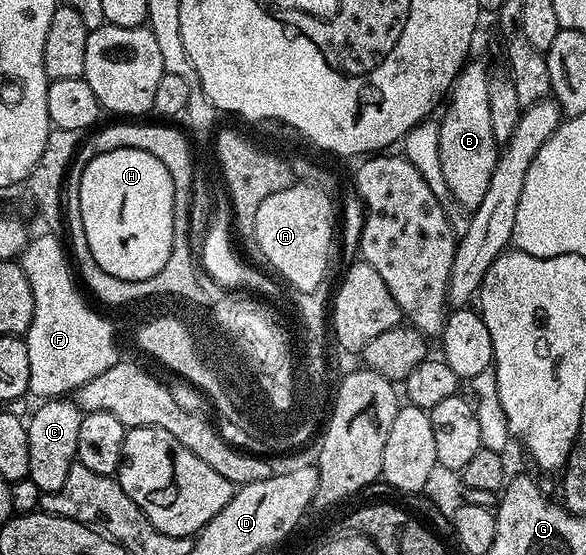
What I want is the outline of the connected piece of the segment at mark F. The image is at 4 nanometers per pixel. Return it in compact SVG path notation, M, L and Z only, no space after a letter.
M44 231L41 237L33 236L29 240L18 258L34 295L34 315L26 340L30 351L28 393L40 397L36 399L67 398L75 389L82 387L82 383L90 383L94 375L102 375L102 371L118 360L112 325L84 302L81 286L70 264L69 250L61 241L51 232Z

